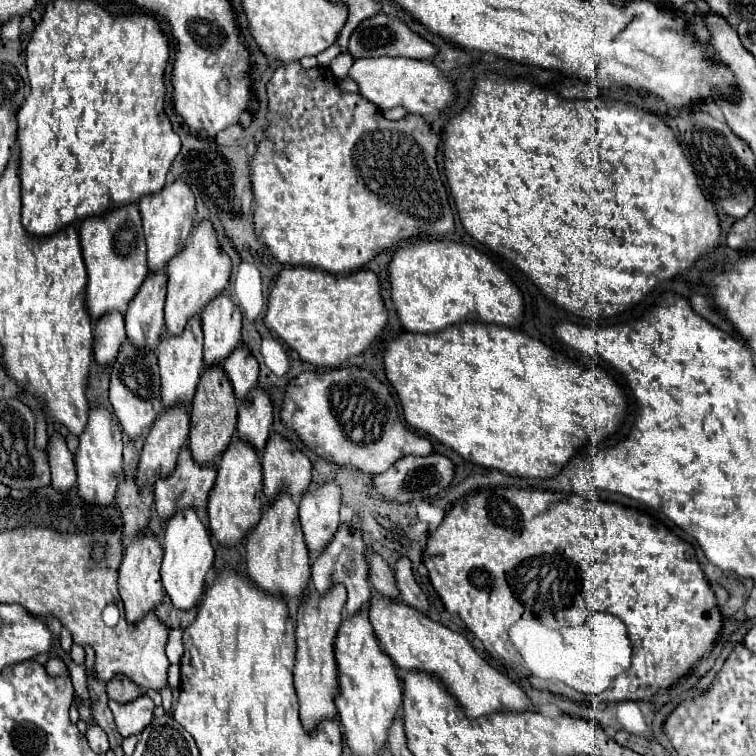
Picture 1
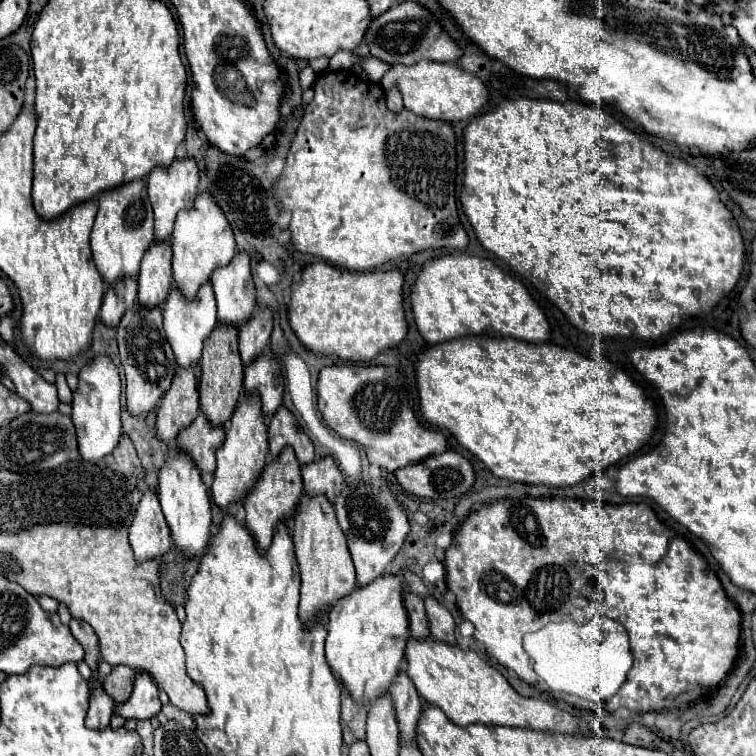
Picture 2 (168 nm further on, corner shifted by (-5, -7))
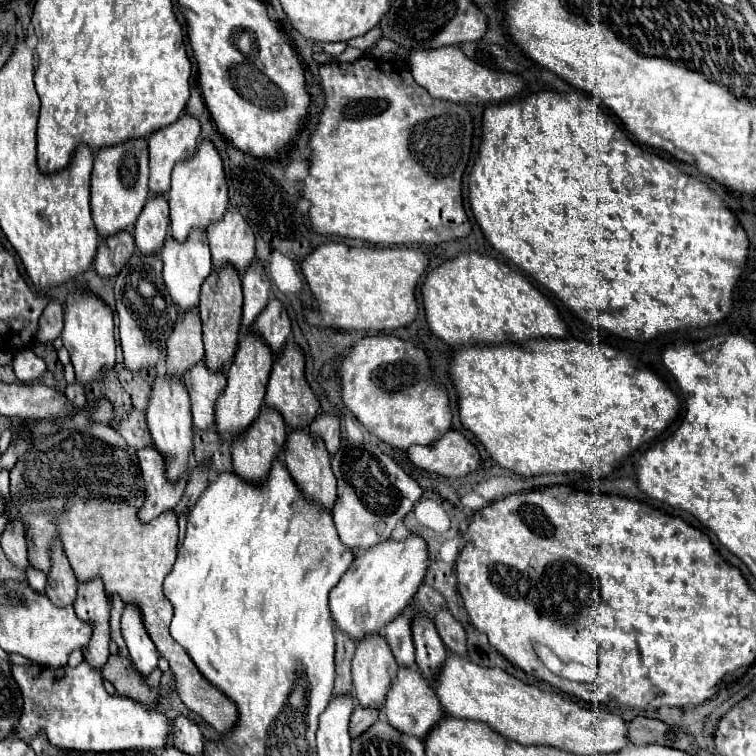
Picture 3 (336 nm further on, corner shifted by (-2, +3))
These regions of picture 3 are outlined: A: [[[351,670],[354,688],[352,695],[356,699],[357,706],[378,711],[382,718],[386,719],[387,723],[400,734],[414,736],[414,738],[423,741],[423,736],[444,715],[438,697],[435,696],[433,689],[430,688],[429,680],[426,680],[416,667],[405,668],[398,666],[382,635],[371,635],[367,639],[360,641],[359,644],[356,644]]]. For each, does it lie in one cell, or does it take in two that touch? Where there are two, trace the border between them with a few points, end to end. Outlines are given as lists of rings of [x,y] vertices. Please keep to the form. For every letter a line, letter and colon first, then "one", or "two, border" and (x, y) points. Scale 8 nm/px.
A: two, border (400, 667), (396, 671), (395, 679), (384, 699), (382, 714)

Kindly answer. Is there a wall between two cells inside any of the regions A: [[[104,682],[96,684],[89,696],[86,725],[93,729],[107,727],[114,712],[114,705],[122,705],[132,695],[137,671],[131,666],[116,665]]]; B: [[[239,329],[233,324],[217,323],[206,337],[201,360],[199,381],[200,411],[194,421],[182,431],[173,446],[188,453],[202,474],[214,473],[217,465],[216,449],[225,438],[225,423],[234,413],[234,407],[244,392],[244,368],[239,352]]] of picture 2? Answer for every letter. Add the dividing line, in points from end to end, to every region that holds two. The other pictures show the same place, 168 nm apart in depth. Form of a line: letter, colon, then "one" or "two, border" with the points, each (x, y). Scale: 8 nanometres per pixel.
A: two, border (103, 682), (103, 690), (115, 704)
B: two, border (201, 409), (210, 422), (215, 425), (224, 425)

